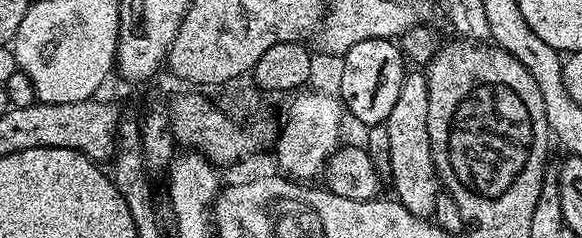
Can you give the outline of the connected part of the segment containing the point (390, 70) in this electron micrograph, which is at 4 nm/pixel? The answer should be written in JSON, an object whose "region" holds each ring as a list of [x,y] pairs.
{"region":[[[391,39],[358,41],[358,45],[354,45],[342,56],[341,63],[344,64],[340,67],[338,98],[347,114],[364,123],[365,128],[379,123],[387,124],[390,109],[394,109],[394,104],[398,101],[398,92],[402,89],[406,74],[404,52]]]}

